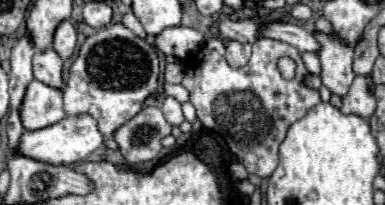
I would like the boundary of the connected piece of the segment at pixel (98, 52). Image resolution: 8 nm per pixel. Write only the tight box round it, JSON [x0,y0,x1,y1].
[63,24,159,136]

